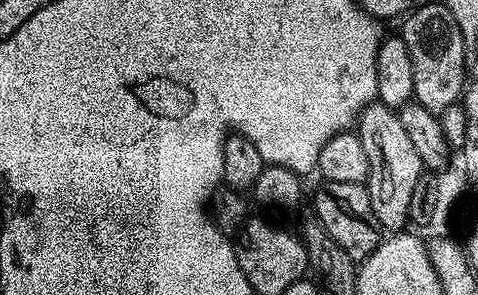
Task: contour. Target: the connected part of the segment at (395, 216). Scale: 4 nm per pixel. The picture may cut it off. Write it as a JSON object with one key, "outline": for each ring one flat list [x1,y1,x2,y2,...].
{"outline":[[372,103,363,109,362,116,356,122,356,132,360,143,364,143,365,153,368,154,368,188,376,219,387,234,401,233,410,221,412,191,416,191,416,183,424,176,420,155,408,140,408,134,405,133,397,112,384,104]]}

